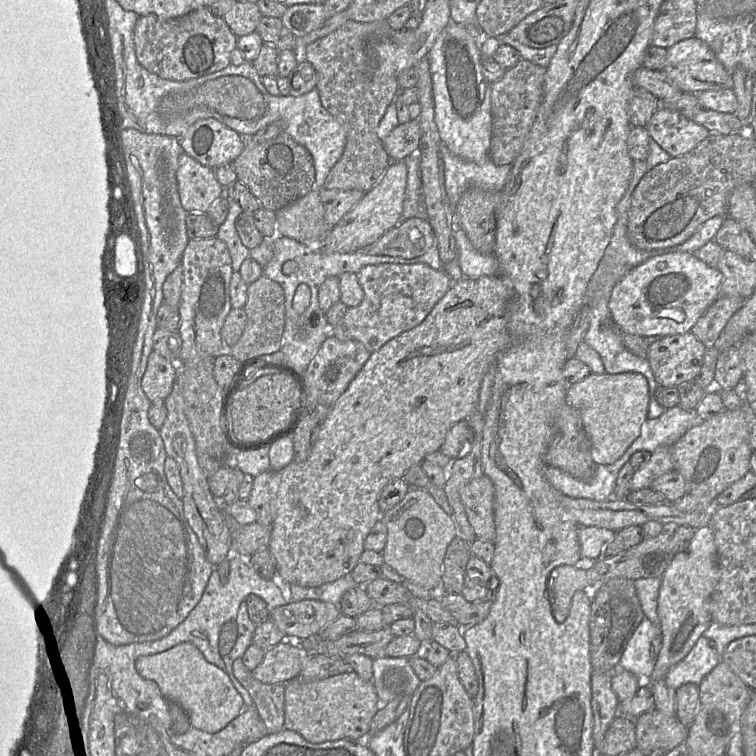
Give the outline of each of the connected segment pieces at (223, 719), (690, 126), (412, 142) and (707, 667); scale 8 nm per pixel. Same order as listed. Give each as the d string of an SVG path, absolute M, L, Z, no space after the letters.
M182 642L159 654L140 657L136 662L136 669L143 678L155 681L169 701L181 706L189 716L192 727L198 730L216 733L243 711L243 699L231 682L227 672L209 663L201 651L190 642Z
M666 108L654 112L646 130L671 157L691 151L710 135L710 131L704 126Z
M418 120L396 126L384 139L383 147L391 162L400 162L420 148L421 130Z
M702 635L697 640L690 652L686 655L686 657L671 667L666 675L666 682L674 689L677 689L687 683L694 683L699 685L703 678L708 673L710 673L721 660L722 656L718 654L715 648L710 646L709 640L704 635Z

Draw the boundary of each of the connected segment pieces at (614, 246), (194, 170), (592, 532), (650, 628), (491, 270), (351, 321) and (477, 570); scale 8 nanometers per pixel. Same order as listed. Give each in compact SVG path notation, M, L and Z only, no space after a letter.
M634 160L633 161L633 174L630 180L629 186L622 196L621 200L617 205L617 220L613 228L613 233L611 240L601 258L597 269L592 275L587 293L585 305L588 306L590 310L590 322L589 327L585 333L584 341L593 348L601 357L605 371L608 374L618 374L627 372L637 372L644 375L648 381L649 386L649 407L647 418L655 419L662 415L666 410L664 407L659 405L655 398L655 391L659 386L653 372L651 370L650 364L647 358L641 358L631 353L624 345L620 331L620 327L614 323L611 318L609 310L609 299L614 286L632 269L639 266L649 258L665 254L662 249L656 250L642 250L634 247L627 236L627 221L628 221L628 211L630 208L631 197L634 189L638 185L639 181L643 175L648 171L648 166L645 160Z
M184 153L179 161L177 181L182 205L188 213L206 213L210 206L225 195L225 188L218 182L215 170L201 165Z
M578 527L578 540L581 560L577 566L593 566L602 557L604 546L613 538L615 532L601 527Z
M644 617L629 639L618 667L636 675L642 685L649 685L661 647L661 627Z
M455 228L454 235L458 249L458 263L463 275L469 278L500 275L499 261L493 254L478 252L460 228Z
M422 263L367 265L358 272L358 281L364 292L362 302L356 307L348 307L342 321L330 328L330 334L340 341L358 341L370 353L379 350L392 338L421 324L452 283L444 269L435 270Z
M471 555L466 570L461 595L471 603L492 601L498 580L490 565L483 560Z

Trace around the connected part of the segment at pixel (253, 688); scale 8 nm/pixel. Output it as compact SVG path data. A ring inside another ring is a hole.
M242 658L233 663L233 673L242 686L249 692L269 734L284 728L285 687L283 684L264 684L256 680L244 666Z

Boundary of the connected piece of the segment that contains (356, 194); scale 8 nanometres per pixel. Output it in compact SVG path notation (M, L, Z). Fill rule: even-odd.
M319 188L319 192L321 201L325 208L325 219L331 226L337 224L365 194L365 192L358 189L327 190L325 188Z

